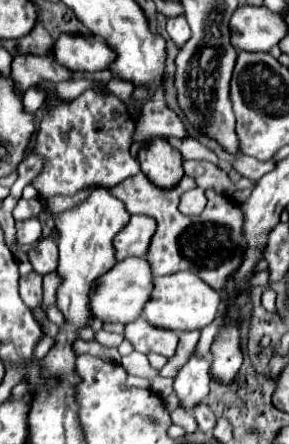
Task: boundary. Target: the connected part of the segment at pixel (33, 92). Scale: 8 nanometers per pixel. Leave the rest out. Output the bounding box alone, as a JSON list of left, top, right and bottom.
[24,84,46,114]

